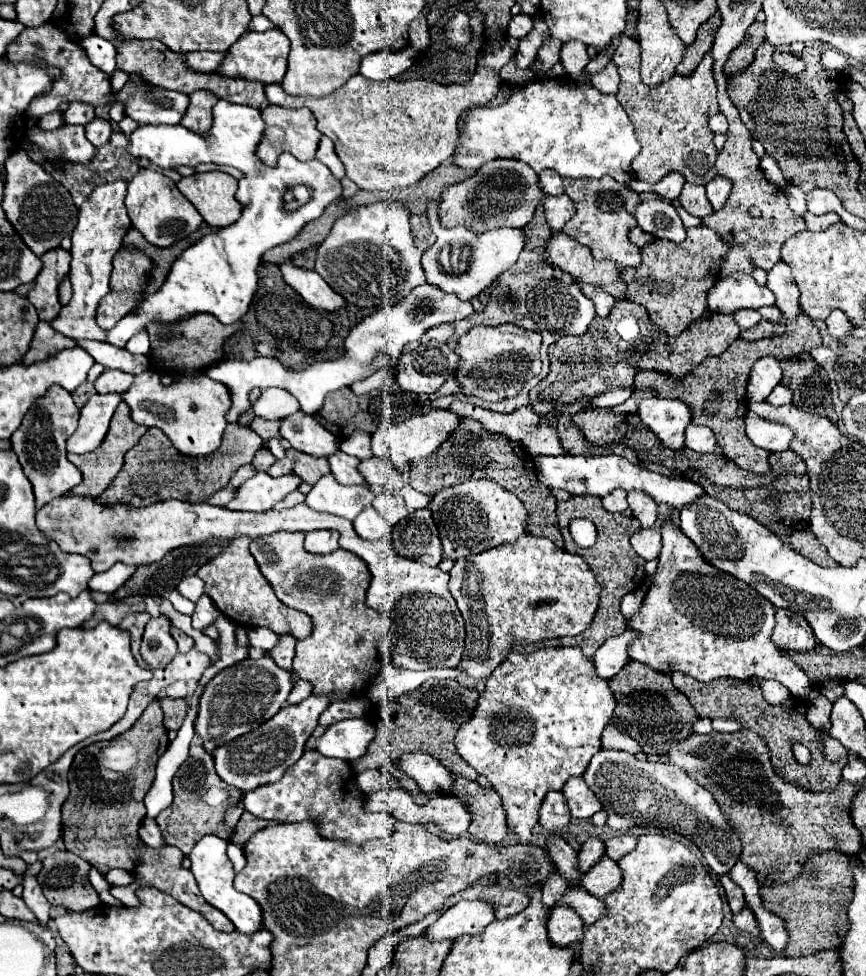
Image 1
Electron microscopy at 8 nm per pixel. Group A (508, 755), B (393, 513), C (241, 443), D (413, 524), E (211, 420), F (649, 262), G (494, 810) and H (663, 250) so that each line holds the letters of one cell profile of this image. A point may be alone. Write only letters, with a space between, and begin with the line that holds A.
A
B
C
D
E
F H
G

